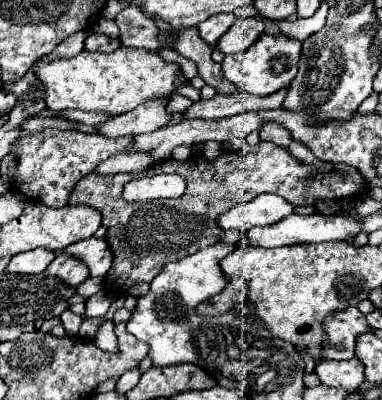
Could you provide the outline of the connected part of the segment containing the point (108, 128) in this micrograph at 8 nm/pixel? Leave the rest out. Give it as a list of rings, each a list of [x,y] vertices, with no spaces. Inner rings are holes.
[[[148,100],[134,112],[112,116],[110,120],[96,124],[94,128],[98,130],[98,134],[106,138],[122,138],[122,136],[136,136],[142,132],[154,132],[172,118],[166,112],[166,104],[168,100]]]

